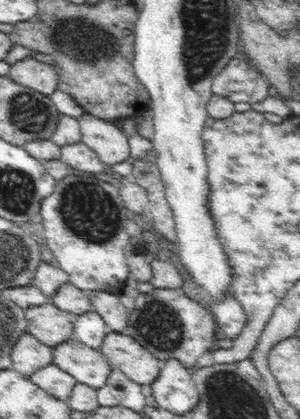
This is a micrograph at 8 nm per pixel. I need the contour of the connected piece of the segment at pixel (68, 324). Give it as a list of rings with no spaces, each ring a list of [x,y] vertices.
[[[52,301],[24,310],[27,331],[44,345],[53,348],[71,338],[76,314],[62,311]]]

